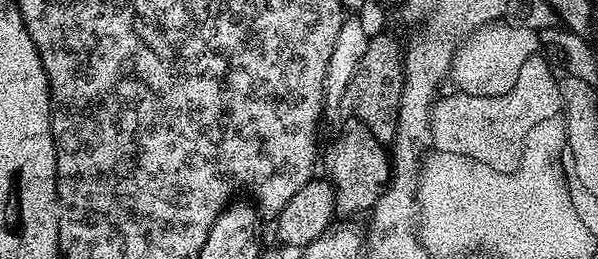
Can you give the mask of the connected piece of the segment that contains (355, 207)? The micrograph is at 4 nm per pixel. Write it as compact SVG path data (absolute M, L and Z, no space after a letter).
M349 126L345 134L342 135L341 143L335 147L333 156L325 156L324 163L328 166L330 175L328 174L329 182L334 184L334 209L339 216L342 217L358 217L363 213L369 212L376 205L376 201L380 201L380 197L384 193L384 189L390 183L390 176L392 174L392 155L388 151L382 155L379 151L377 143L370 139L370 135L362 127Z

